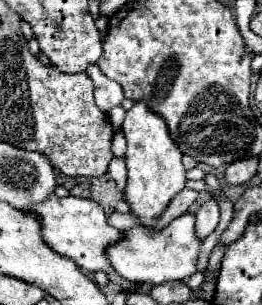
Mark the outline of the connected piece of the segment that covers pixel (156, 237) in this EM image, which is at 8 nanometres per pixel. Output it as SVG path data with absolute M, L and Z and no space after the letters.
M183 214L175 218L169 226L161 230L145 228L145 226L133 226L129 230L121 230L123 240L119 244L111 244L107 248L107 260L111 260L111 266L119 276L131 282L153 282L163 284L169 280L185 280L187 276L197 272L197 252L201 242L195 236L195 216Z

